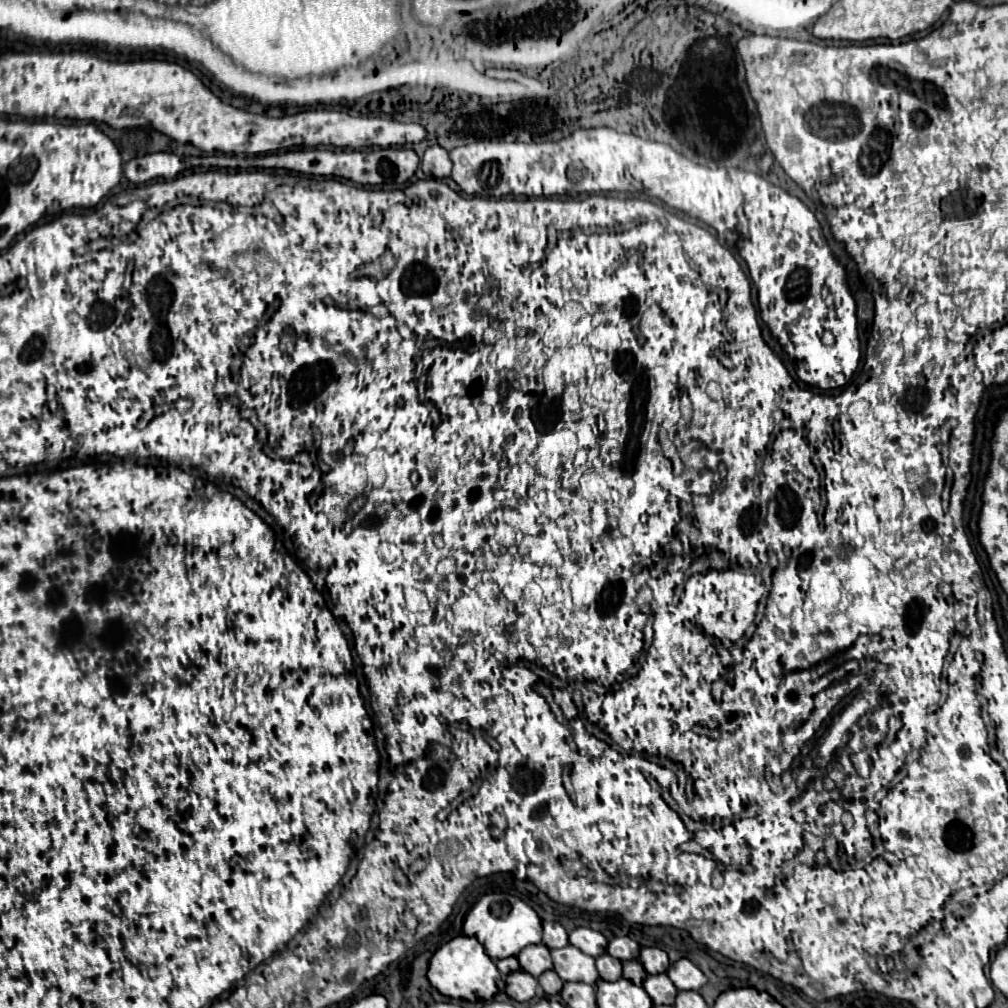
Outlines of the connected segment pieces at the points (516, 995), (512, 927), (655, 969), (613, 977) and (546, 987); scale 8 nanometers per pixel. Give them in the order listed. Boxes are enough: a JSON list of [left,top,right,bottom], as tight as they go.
[[507,971,537,1001],[463,893,541,961],[639,947,669,975],[597,955,621,981],[539,971,563,995]]

